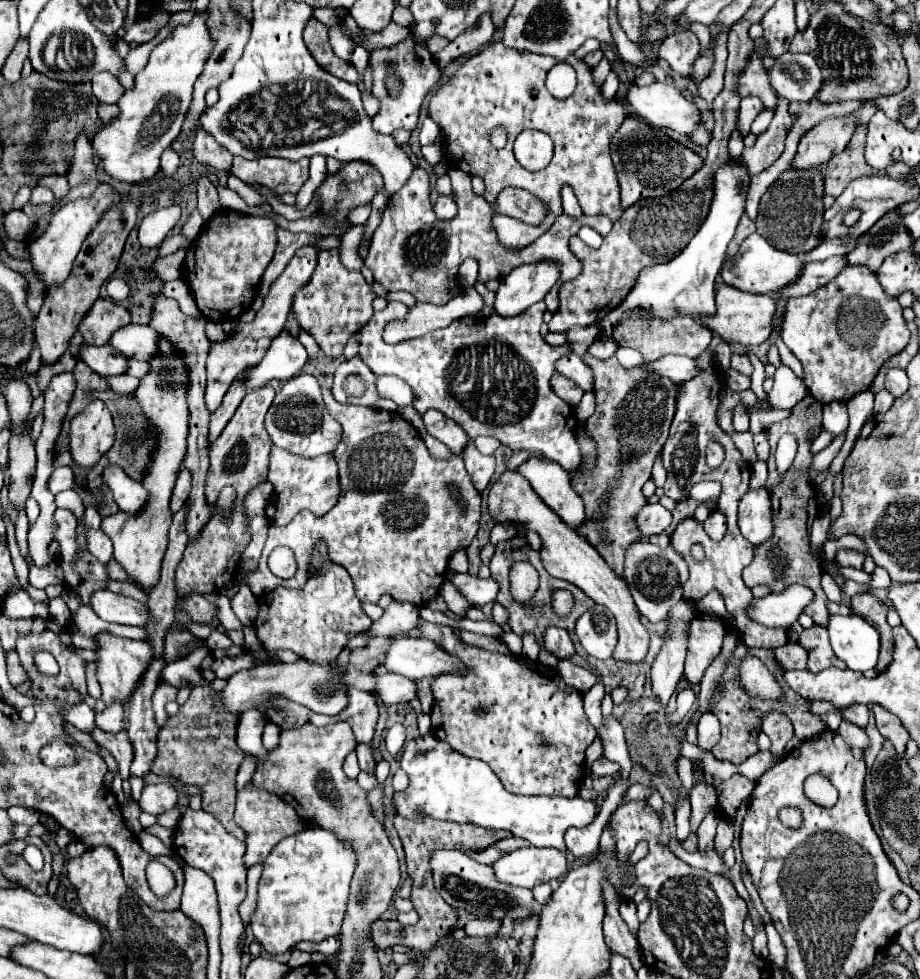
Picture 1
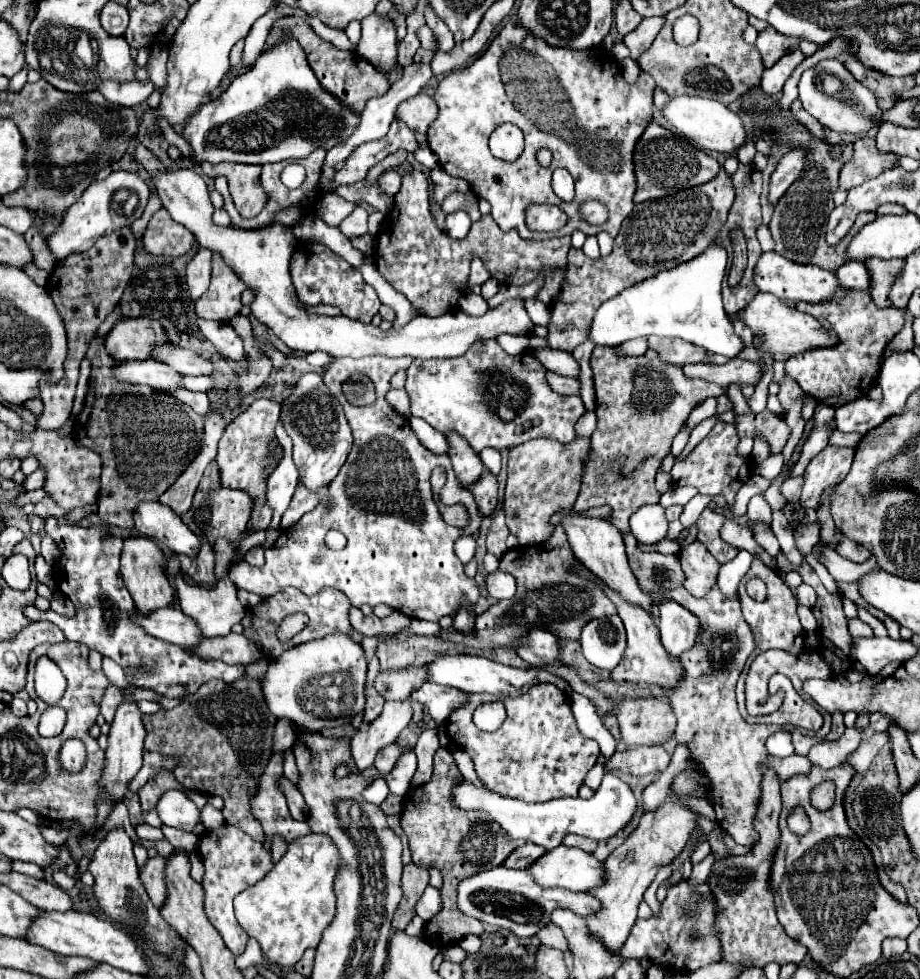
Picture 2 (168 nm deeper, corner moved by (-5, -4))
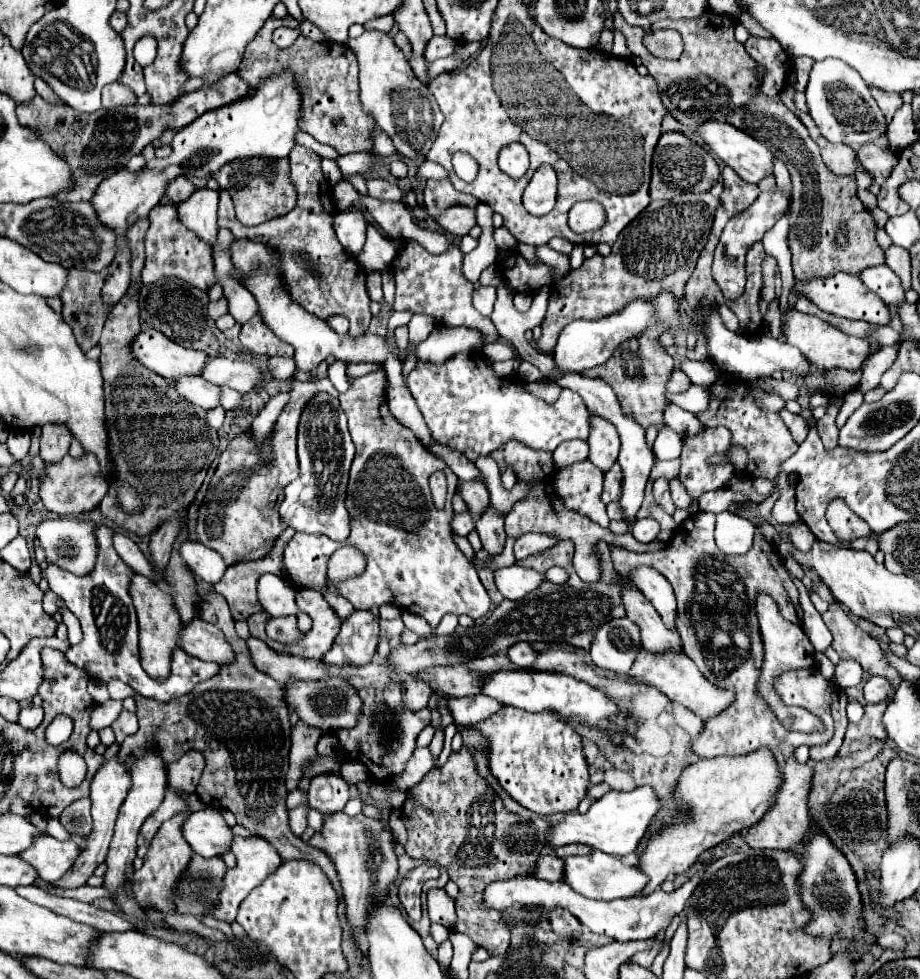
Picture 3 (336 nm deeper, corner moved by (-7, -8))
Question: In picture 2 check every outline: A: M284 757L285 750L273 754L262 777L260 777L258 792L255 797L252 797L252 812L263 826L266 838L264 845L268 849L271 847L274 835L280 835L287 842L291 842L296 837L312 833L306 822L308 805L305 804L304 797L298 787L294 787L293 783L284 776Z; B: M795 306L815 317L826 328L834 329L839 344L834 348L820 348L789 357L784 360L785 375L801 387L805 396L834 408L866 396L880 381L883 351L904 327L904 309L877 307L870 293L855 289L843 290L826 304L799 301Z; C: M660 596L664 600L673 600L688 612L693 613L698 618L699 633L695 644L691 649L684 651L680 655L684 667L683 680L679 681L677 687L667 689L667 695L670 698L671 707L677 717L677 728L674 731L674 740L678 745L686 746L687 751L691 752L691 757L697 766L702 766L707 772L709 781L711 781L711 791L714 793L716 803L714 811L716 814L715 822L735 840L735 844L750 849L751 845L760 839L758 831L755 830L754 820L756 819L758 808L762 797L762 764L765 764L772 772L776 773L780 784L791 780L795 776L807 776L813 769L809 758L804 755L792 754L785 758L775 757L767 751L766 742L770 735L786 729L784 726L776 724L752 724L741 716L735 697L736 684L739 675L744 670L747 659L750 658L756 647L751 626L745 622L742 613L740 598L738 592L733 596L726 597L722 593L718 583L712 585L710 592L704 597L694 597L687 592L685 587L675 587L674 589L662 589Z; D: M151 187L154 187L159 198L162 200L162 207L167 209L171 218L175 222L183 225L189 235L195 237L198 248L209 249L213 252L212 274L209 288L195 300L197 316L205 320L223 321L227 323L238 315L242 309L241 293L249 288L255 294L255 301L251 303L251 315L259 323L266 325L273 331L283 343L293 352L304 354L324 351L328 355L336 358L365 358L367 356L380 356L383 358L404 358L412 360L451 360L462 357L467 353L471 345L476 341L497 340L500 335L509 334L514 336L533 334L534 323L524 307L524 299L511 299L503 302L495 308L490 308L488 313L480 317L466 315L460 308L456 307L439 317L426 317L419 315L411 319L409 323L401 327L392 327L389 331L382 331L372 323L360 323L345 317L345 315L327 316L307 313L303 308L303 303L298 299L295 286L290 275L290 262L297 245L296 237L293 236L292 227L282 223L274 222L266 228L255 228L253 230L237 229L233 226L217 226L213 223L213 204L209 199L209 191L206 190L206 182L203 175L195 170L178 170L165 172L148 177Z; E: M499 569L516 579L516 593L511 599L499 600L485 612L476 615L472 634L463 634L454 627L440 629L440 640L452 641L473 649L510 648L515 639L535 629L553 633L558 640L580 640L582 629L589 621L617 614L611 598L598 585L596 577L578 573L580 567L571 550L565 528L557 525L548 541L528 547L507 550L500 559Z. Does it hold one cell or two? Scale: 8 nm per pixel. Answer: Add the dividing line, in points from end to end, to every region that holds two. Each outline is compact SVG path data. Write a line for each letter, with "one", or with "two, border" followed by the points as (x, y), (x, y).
A: two, border (283, 775), (278, 780), (278, 786), (284, 794), (288, 811), (295, 819), (305, 821)
B: one
C: one
D: two, border (213, 253), (217, 253), (220, 256), (222, 261), (246, 287)
E: one

